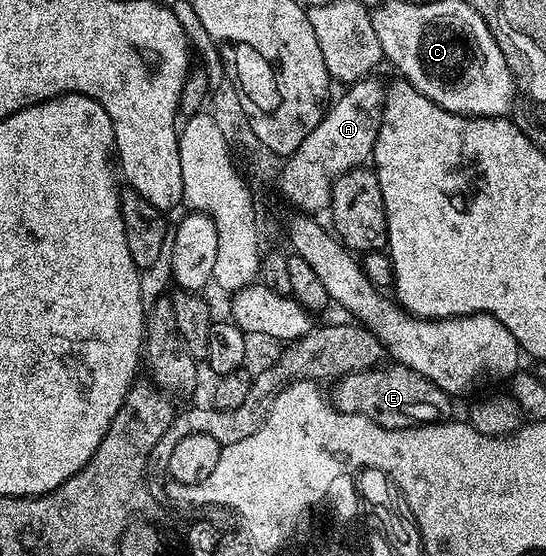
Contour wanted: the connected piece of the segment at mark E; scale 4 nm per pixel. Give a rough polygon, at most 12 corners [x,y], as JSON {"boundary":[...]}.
{"boundary":[[393,363],[336,382],[337,412],[388,429],[454,416],[454,398]]}

